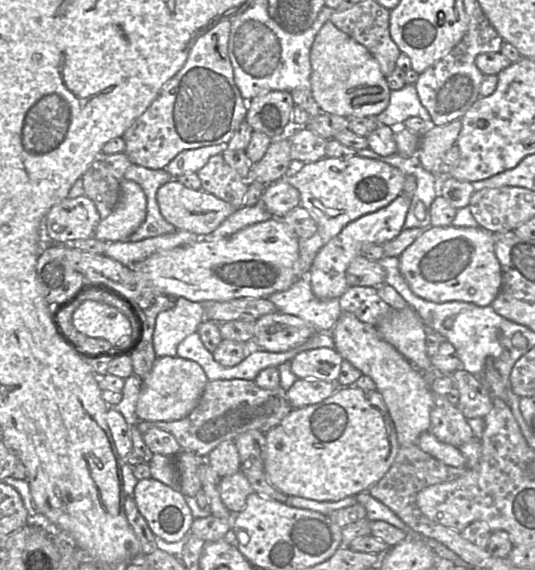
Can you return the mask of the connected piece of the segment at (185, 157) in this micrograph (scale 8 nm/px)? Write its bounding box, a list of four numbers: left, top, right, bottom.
[164,143,226,178]

